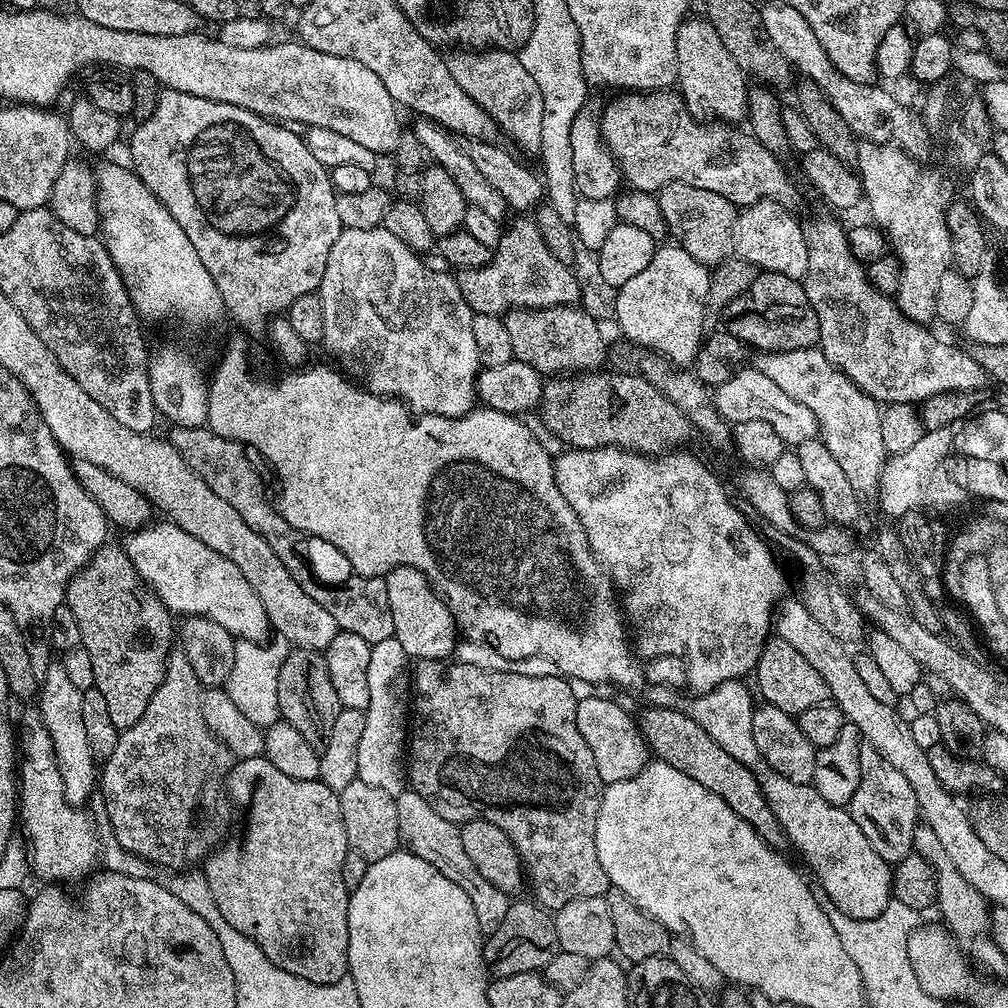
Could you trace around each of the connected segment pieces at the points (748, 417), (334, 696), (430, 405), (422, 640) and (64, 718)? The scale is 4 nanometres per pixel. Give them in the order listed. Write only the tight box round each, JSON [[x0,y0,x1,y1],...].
[[714,366,821,446],[278,647,340,750],[318,228,481,416],[384,566,458,662],[38,662,98,806]]

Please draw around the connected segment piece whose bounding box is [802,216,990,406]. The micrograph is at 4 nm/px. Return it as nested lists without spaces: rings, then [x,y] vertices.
[[[824,216],[821,220],[816,220],[812,225],[807,225],[806,235],[808,237],[808,253],[810,254],[810,262],[808,263],[808,275],[804,277],[802,283],[806,290],[806,298],[810,298],[810,306],[814,306],[814,310],[818,314],[818,326],[820,327],[820,343],[824,356],[838,370],[842,370],[847,376],[855,382],[861,390],[863,390],[870,398],[874,398],[881,405],[894,405],[896,403],[906,403],[913,406],[923,405],[924,401],[934,398],[936,394],[943,392],[975,392],[981,391],[980,387],[984,383],[989,383],[990,377],[984,372],[982,366],[978,366],[978,362],[974,362],[971,351],[955,348],[952,344],[947,344],[944,340],[932,336],[931,327],[918,324],[915,320],[911,320],[909,316],[900,308],[895,299],[887,292],[879,292],[879,290],[868,279],[865,265],[860,263],[860,259],[850,250],[850,242],[848,241],[848,233],[845,225],[840,225],[838,221],[831,220],[830,217]]]

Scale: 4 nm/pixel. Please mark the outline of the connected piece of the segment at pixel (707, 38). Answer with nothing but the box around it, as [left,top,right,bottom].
[678,15,749,122]

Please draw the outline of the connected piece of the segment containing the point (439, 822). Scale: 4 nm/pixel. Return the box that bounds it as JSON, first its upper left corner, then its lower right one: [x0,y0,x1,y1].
[396,790,510,934]

